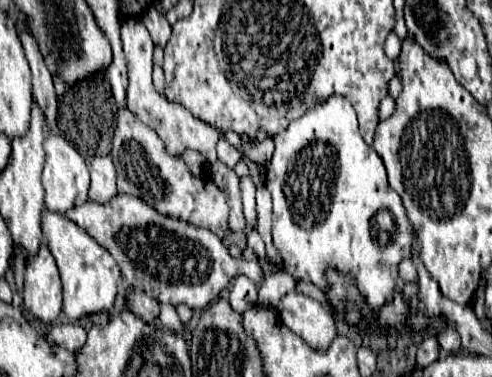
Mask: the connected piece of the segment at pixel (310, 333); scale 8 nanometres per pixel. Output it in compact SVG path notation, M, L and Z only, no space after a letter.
M299 291L285 293L277 305L277 311L283 323L313 349L325 351L337 335L335 317L319 301Z

